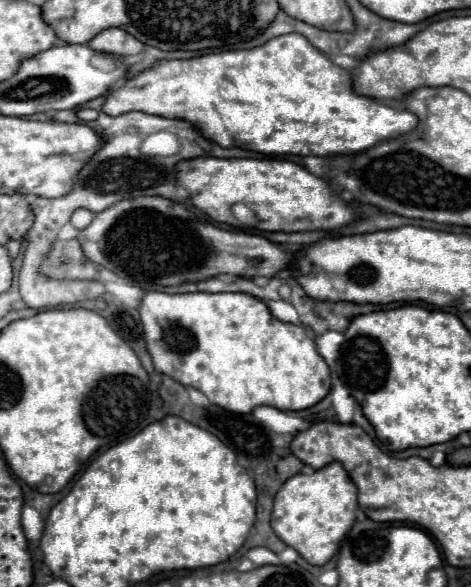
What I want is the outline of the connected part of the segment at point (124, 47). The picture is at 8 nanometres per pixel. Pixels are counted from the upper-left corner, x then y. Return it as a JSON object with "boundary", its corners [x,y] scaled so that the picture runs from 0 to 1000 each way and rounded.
{"boundary":[[[225,48],[208,61],[200,61],[187,72],[187,78],[204,82],[208,89],[229,89],[229,92],[242,92],[242,95],[297,92],[306,85],[306,75],[259,48]]]}

